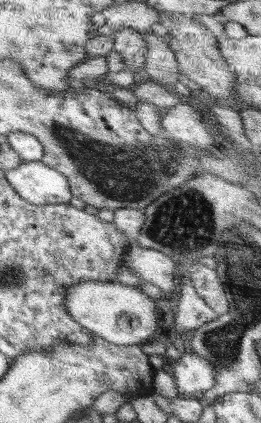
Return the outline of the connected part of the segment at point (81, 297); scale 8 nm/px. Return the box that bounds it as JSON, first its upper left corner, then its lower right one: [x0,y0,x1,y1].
[64,280,161,346]

